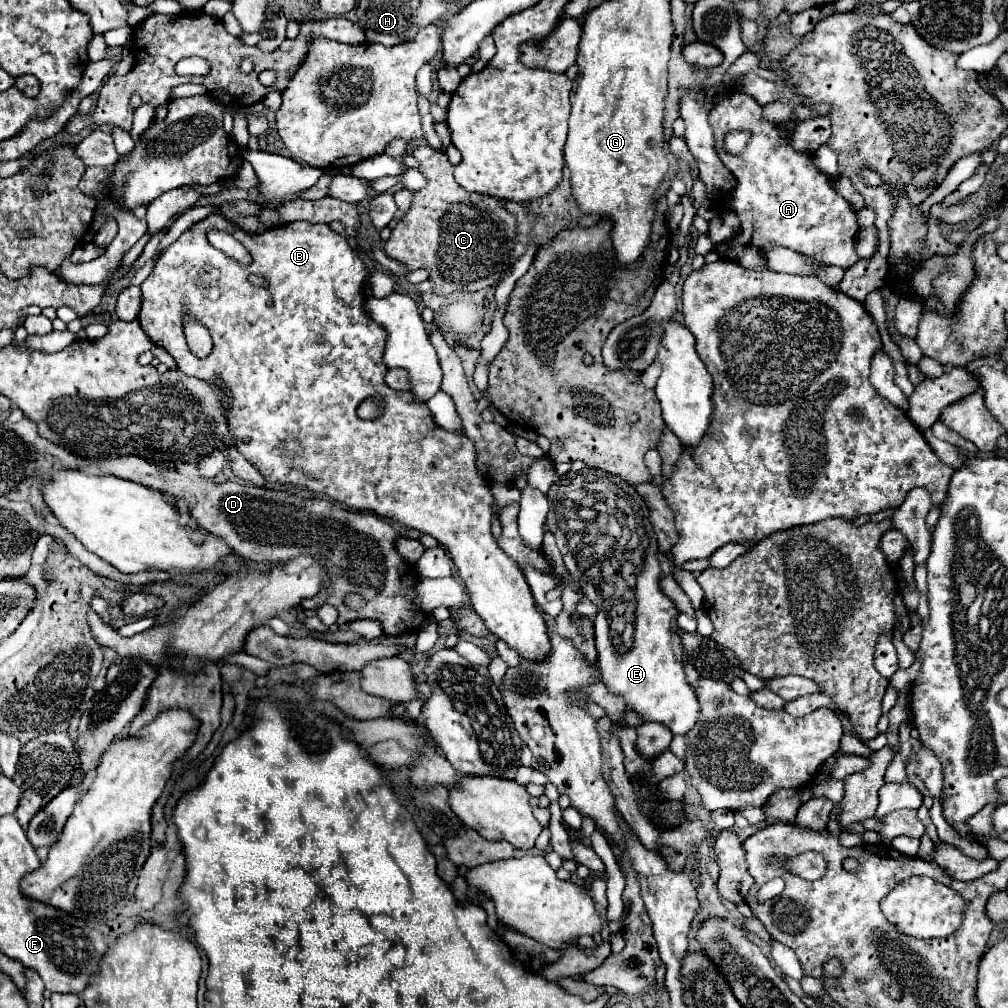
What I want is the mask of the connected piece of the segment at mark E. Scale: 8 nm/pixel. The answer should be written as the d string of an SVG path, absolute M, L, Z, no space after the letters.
M585 467L583 471L577 471L577 473L575 473L575 471L569 471L567 475L559 477L559 479L551 485L547 497L549 497L549 505L551 505L549 515L547 515L547 527L549 527L549 531L551 531L551 533L555 535L555 539L557 539L557 547L559 547L559 551L561 551L561 555L563 555L565 567L567 567L567 571L571 573L571 577L577 581L577 585L581 587L583 595L585 595L589 601L593 601L593 603L601 609L599 615L595 617L595 641L597 641L597 653L599 653L599 657L597 657L597 667L599 667L599 671L603 673L603 679L601 679L601 681L607 685L607 689L609 689L611 693L623 697L625 709L627 709L627 711L635 711L637 715L643 717L643 721L657 721L657 723L667 725L667 727L673 731L673 735L685 735L685 733L697 723L697 717L699 717L699 703L697 703L697 697L695 697L693 687L685 681L685 671L683 671L683 663L681 663L681 661L683 661L683 659L681 659L681 655L683 655L683 645L681 645L681 639L679 639L679 635L677 635L677 615L679 615L679 613L677 613L677 609L675 609L675 603L673 603L667 595L663 595L661 589L659 589L659 575L661 575L661 569L659 569L659 561L657 561L657 555L655 555L657 537L655 537L655 531L653 531L653 527L651 527L651 521L649 521L649 509L647 509L647 505L643 503L643 499L639 497L639 493L637 493L627 481L621 481L619 477L611 477L611 475L607 475L605 471L591 469L591 467Z

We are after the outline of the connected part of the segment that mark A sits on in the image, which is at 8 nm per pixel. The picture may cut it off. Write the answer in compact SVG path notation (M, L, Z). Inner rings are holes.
M733 89L709 113L709 123L713 127L717 153L719 153L721 161L725 163L725 167L737 179L737 187L727 195L725 205L741 219L741 233L737 237L717 245L715 253L719 253L723 259L737 261L741 267L763 271L763 269L767 269L763 245L765 243L779 243L787 249L793 249L793 251L809 257L815 263L838 266L844 270L855 265L859 259L855 253L855 233L859 231L855 209L831 187L829 179L815 169L811 155L795 151L789 143L781 143L777 125L763 121L761 111L763 111L763 107L753 97ZM731 131L751 131L751 141L747 143L743 153L733 155L723 147L723 139Z

